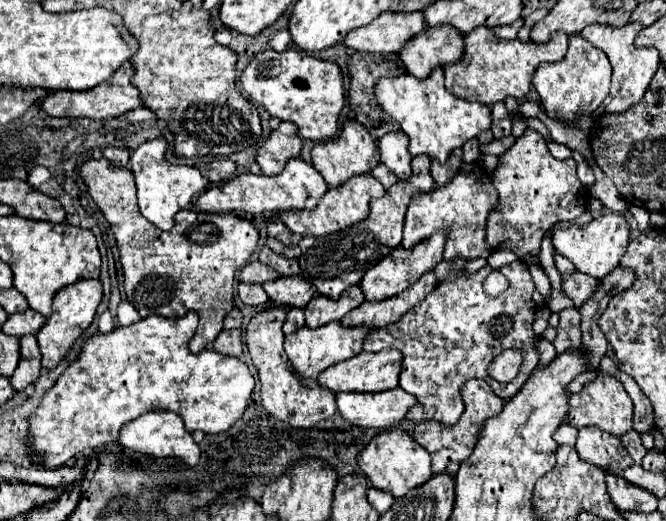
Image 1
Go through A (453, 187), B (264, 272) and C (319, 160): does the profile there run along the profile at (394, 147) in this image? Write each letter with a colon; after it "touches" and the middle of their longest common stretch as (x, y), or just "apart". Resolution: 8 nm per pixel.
A: apart
B: apart
C: touches (378, 150)

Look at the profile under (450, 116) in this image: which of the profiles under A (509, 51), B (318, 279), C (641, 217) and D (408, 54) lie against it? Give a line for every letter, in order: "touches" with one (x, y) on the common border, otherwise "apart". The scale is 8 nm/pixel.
A: touches (458, 95)
B: touches (423, 154)
C: apart
D: touches (420, 77)

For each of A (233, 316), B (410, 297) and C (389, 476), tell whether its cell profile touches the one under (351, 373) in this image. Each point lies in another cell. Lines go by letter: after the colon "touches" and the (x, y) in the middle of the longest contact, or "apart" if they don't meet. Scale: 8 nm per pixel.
A: apart
B: apart
C: apart

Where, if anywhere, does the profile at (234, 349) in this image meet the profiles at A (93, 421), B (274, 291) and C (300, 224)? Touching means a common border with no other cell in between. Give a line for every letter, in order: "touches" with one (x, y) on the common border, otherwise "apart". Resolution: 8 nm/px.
A: touches (224, 353)
B: apart
C: apart

